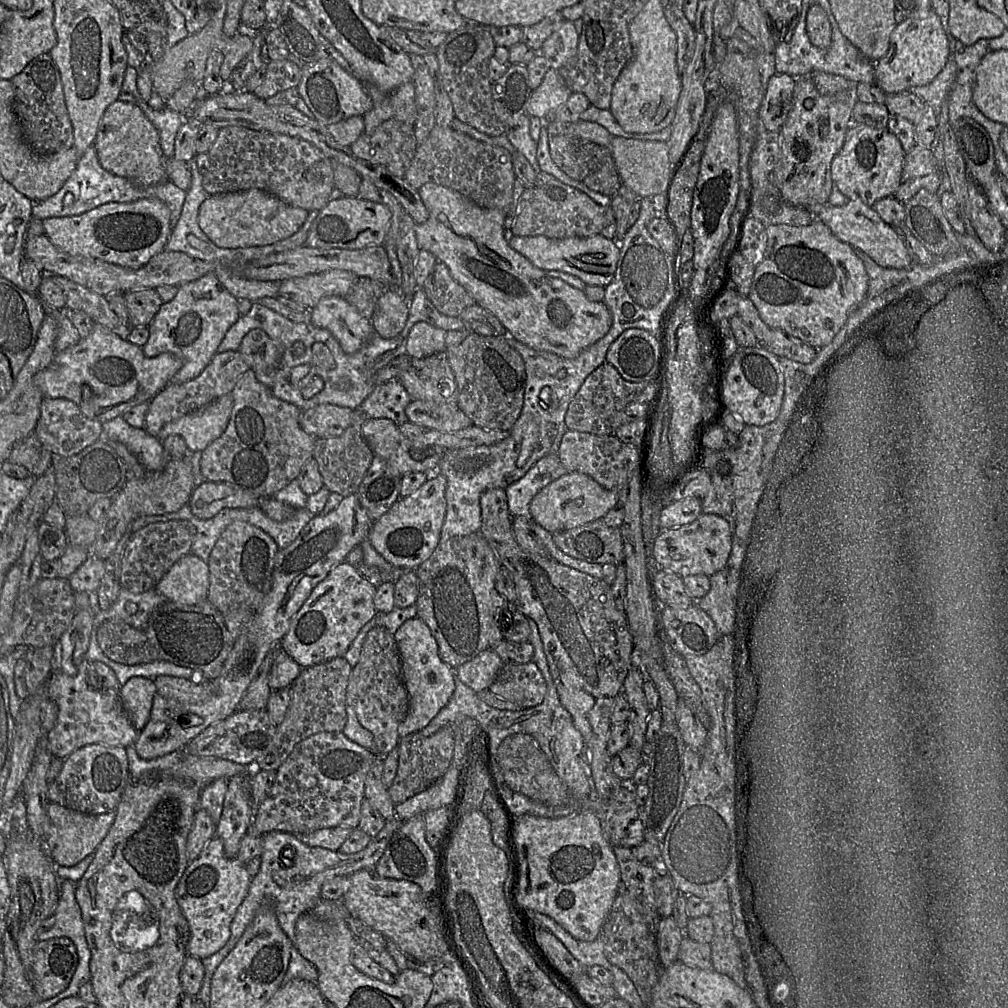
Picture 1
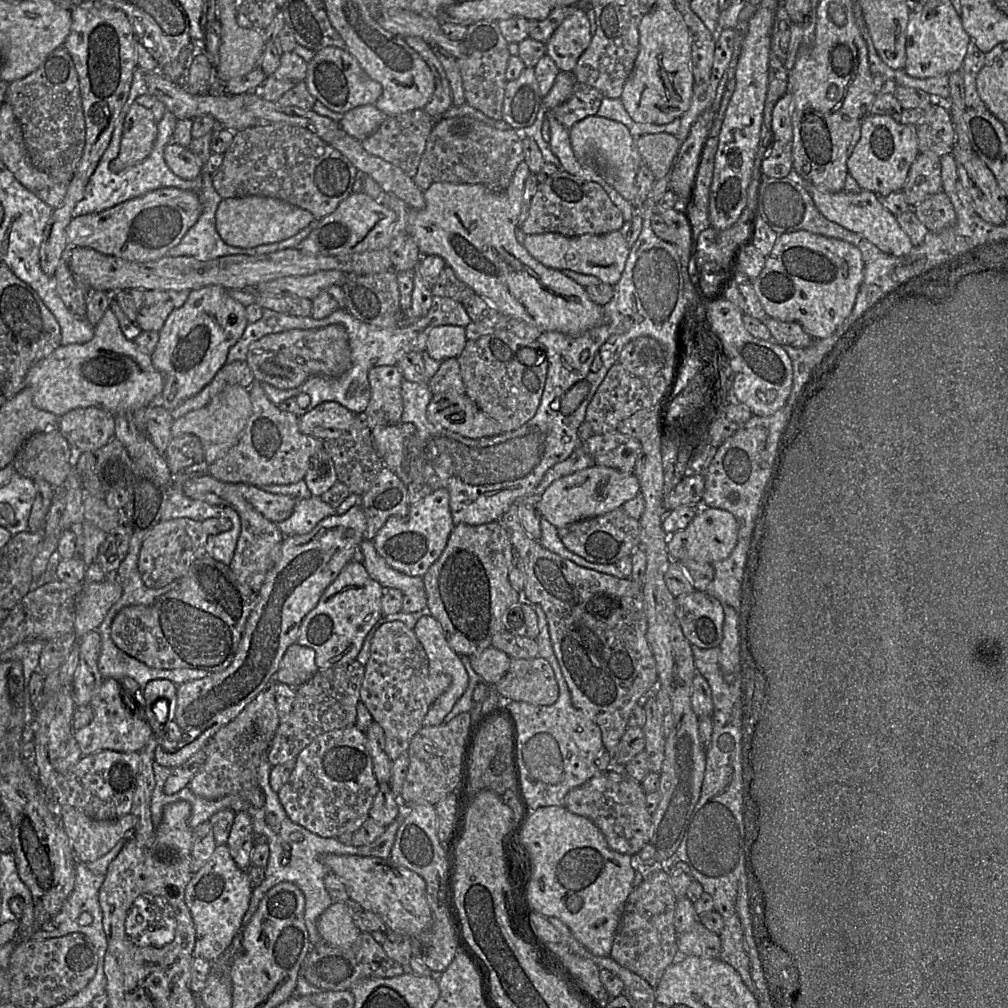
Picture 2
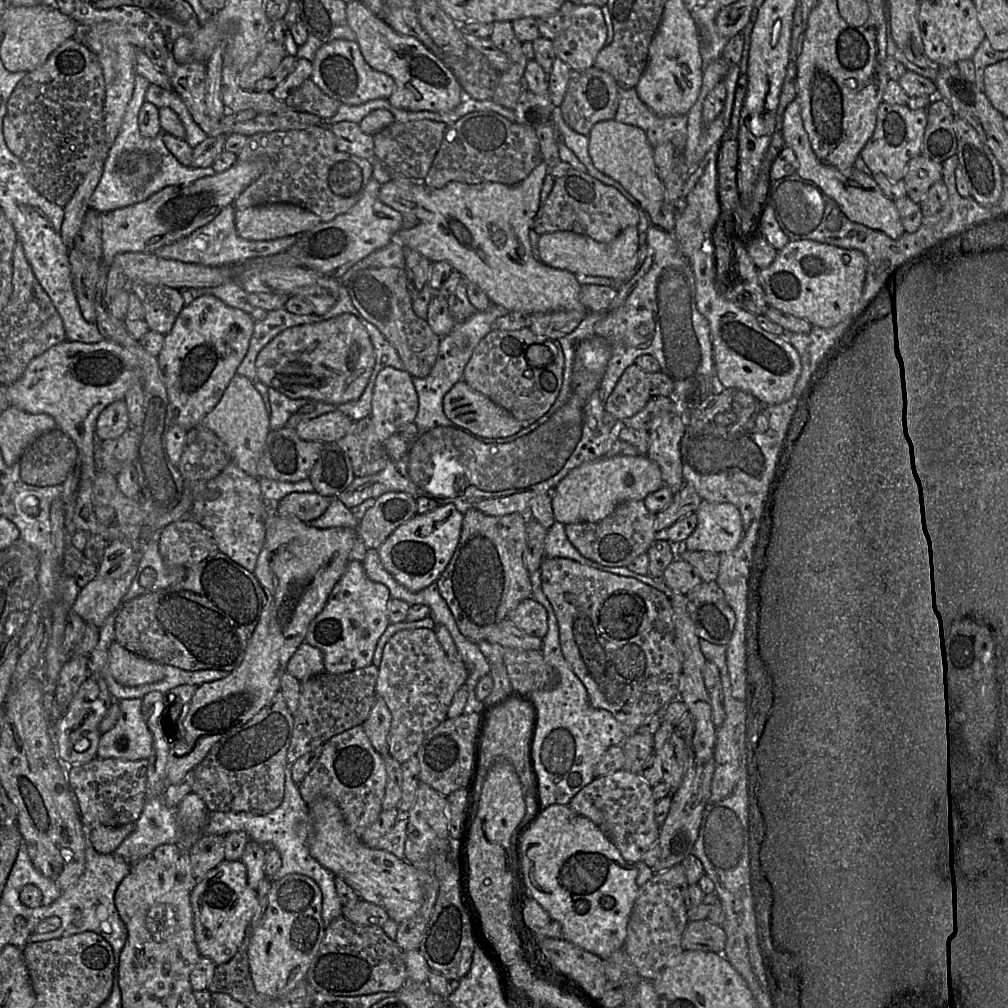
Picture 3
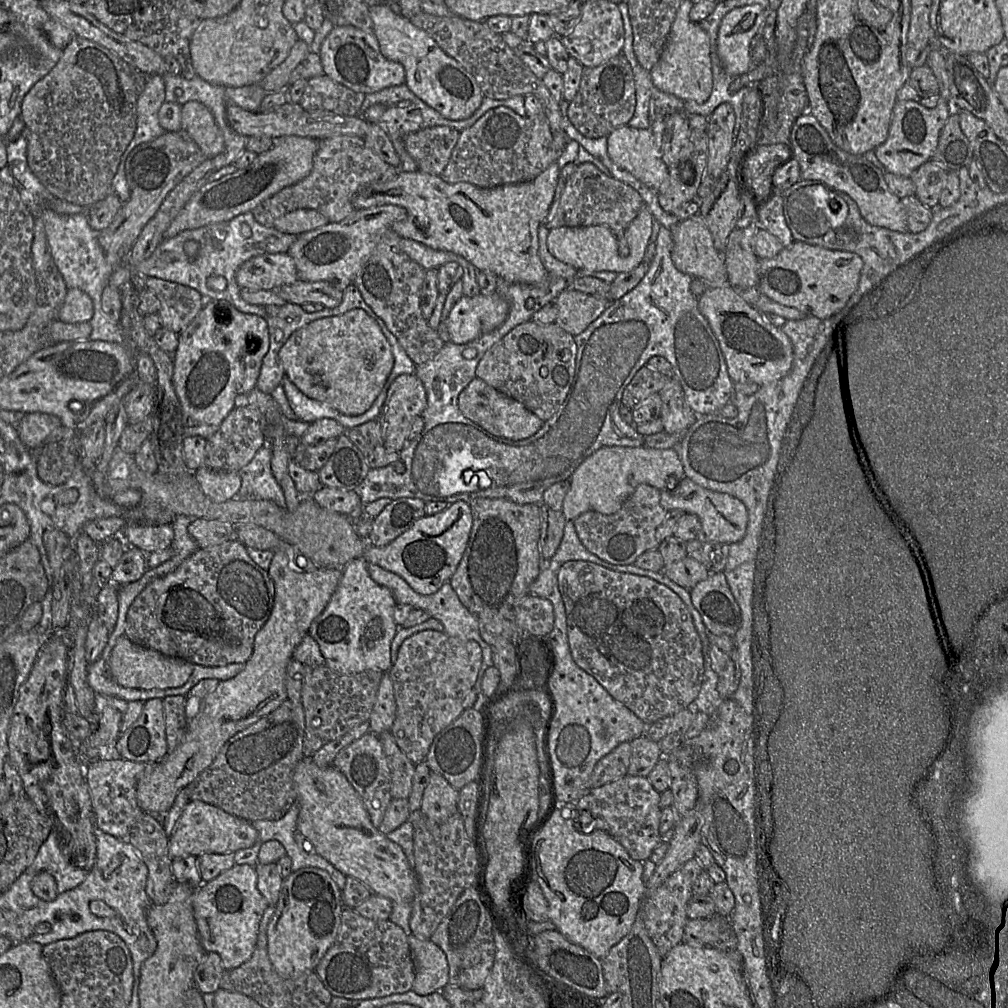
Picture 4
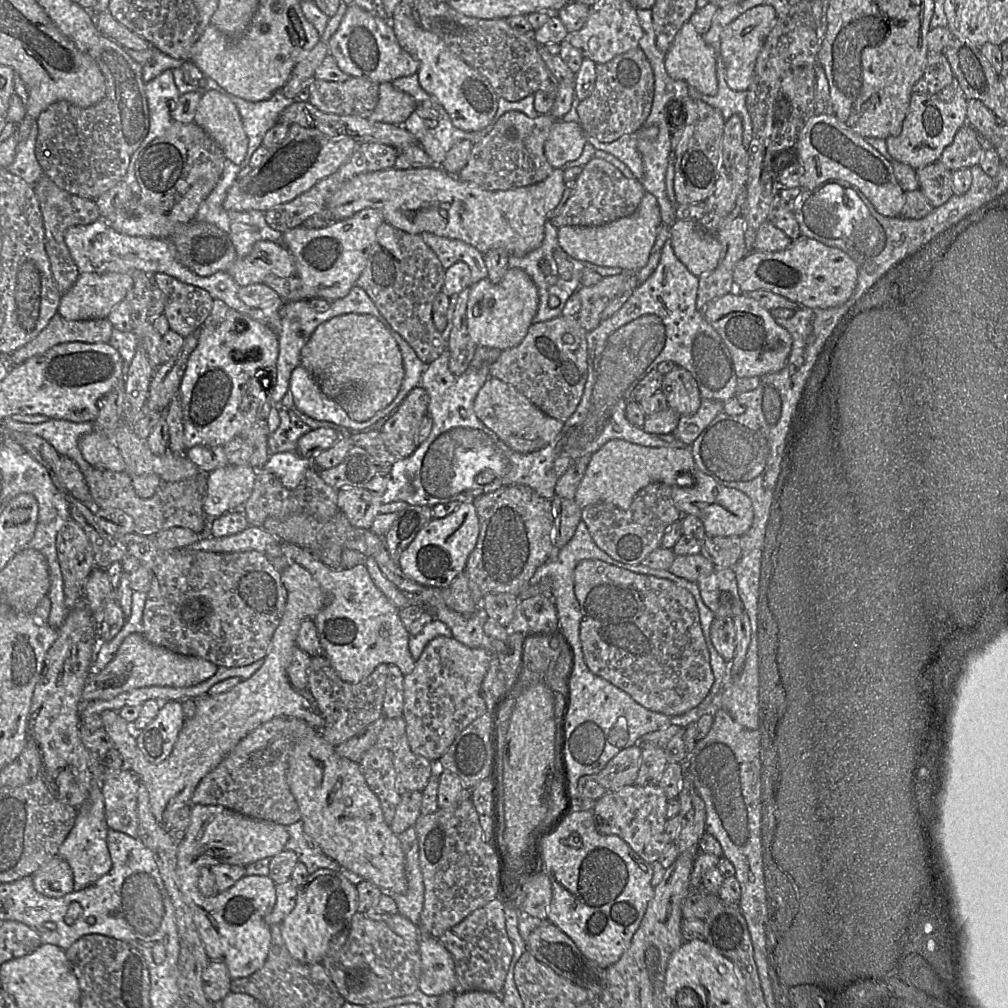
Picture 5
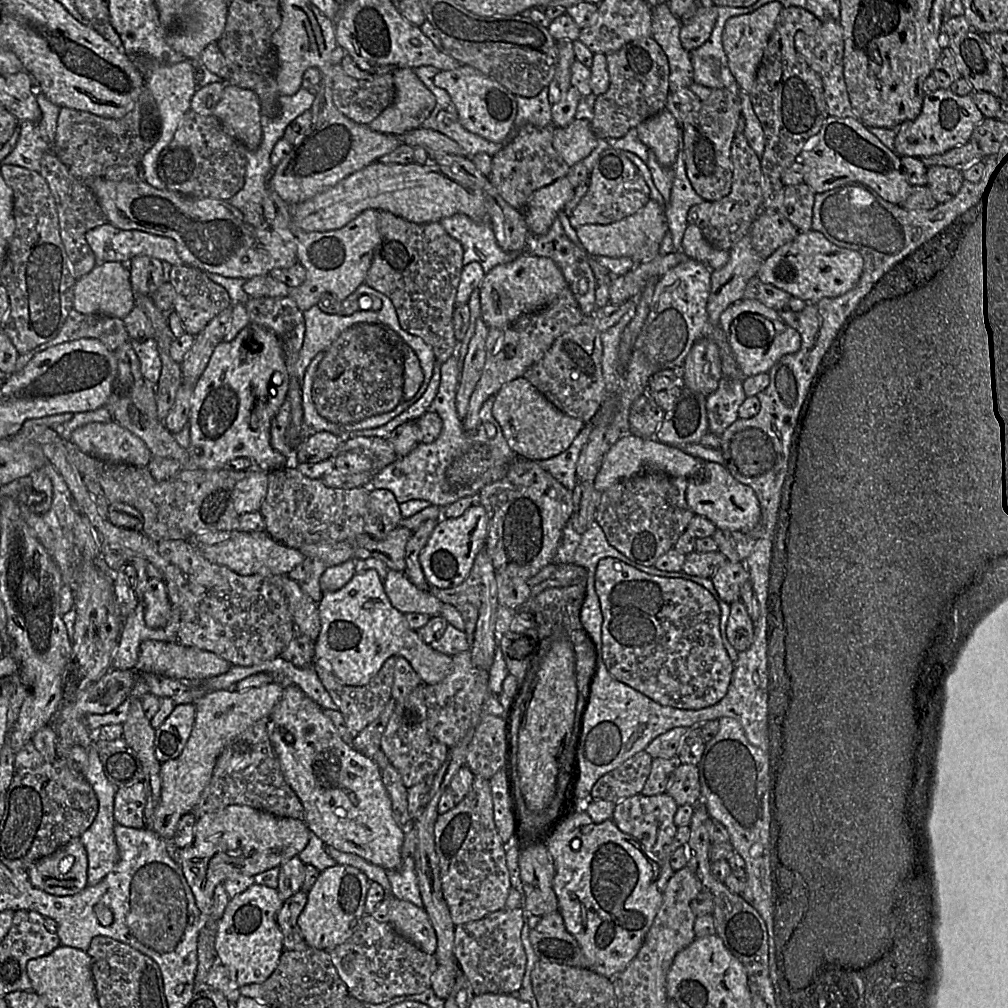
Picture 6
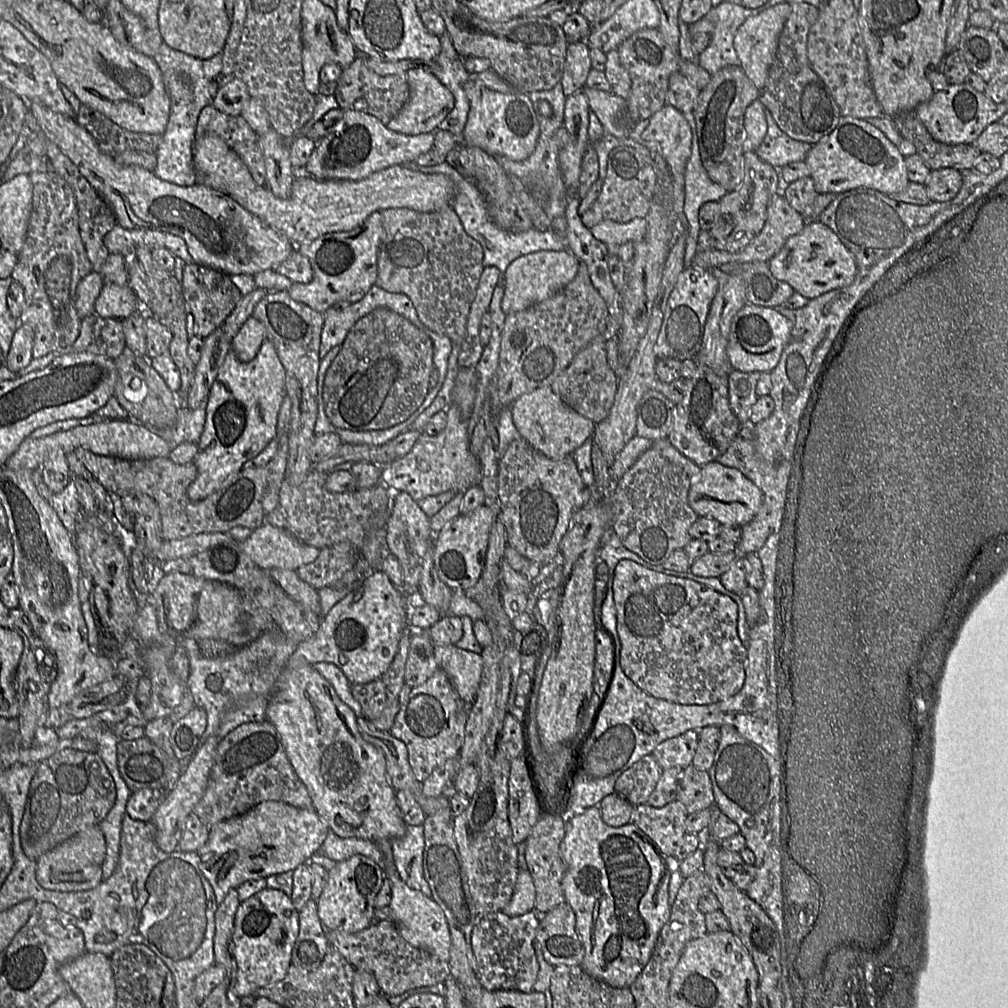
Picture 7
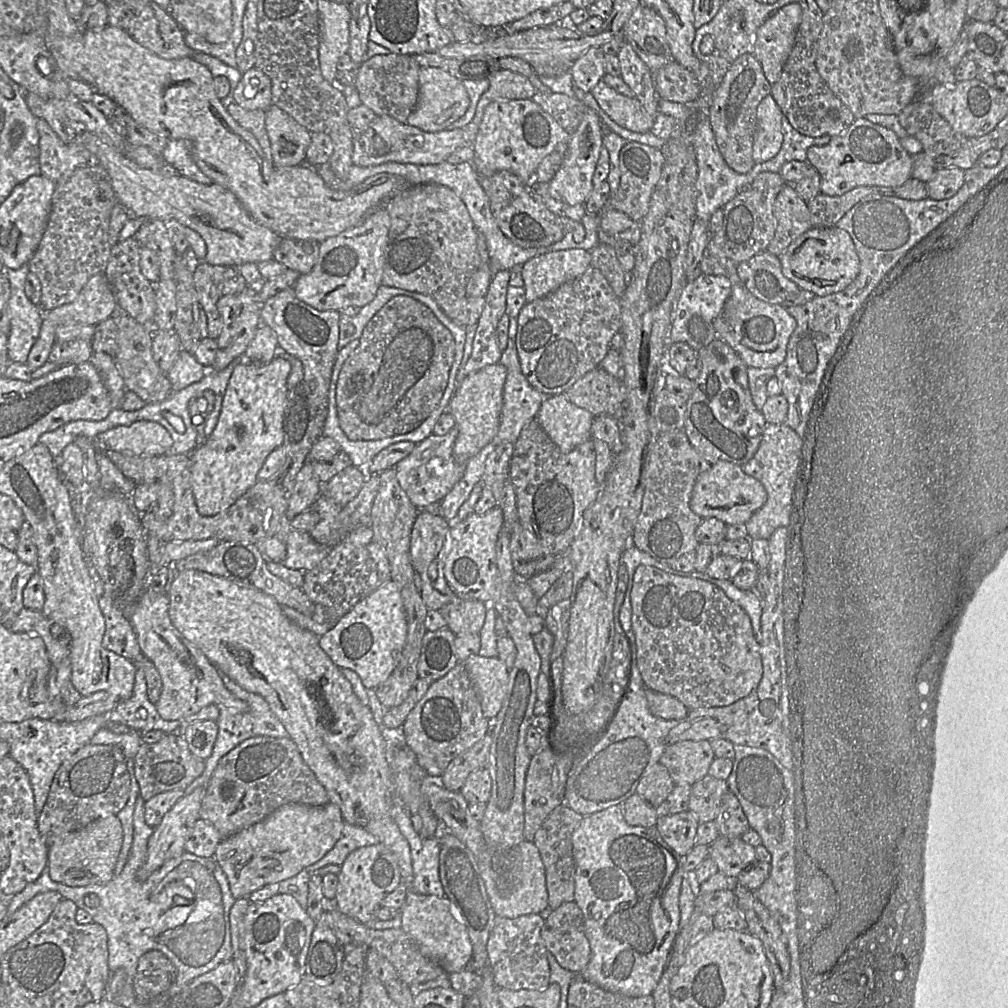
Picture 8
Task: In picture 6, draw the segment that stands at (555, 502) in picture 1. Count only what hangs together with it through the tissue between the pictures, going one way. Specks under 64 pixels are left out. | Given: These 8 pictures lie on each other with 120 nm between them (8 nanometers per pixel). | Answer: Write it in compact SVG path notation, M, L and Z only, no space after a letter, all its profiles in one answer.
M630 434L620 438L605 454L593 484L597 490L602 492L621 480L646 471L662 472L689 480L688 477L702 467L701 461L703 460L687 454L677 447L664 444L655 438L647 439Z

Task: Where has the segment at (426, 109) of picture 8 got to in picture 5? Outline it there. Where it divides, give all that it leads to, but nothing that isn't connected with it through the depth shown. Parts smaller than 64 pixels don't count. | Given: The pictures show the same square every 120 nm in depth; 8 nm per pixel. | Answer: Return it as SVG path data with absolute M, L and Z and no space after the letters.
M392 82L379 86L378 103L369 116L374 122L402 125L416 108L415 99L408 93L395 88Z

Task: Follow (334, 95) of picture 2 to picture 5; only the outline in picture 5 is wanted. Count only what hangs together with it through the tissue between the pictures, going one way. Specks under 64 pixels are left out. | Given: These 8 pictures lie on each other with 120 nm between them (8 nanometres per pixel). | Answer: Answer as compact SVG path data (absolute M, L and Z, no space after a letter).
M349 6L336 32L328 40L329 55L332 55L338 67L353 78L365 78L379 84L392 82L398 78L417 73L420 63L399 44L388 17L374 15L365 9Z

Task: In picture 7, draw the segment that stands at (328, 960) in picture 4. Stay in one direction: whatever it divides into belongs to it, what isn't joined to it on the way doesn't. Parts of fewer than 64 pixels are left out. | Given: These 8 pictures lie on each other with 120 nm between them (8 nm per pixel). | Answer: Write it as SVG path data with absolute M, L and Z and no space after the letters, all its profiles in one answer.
M382 920L357 933L331 930L327 931L327 937L330 944L356 971L366 971L375 977L381 994L386 997L395 997L412 989L444 983L450 977L448 962L410 945L400 935L393 921Z

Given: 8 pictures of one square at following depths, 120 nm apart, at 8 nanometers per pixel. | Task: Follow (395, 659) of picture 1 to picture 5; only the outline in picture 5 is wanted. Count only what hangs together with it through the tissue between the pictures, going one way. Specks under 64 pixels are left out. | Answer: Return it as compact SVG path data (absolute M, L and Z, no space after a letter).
M438 636L427 644L414 670L404 677L402 717L413 753L437 762L462 730L488 712L481 685L490 661L488 651L468 647L454 637Z

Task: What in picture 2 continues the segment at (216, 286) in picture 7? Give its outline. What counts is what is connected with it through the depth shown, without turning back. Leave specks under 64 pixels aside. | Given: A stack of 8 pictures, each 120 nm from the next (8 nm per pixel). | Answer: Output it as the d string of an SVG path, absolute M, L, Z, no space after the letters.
M132 288L129 292L134 299L137 309L136 324L142 331L153 330L159 332L163 328L170 313L176 309L168 291Z

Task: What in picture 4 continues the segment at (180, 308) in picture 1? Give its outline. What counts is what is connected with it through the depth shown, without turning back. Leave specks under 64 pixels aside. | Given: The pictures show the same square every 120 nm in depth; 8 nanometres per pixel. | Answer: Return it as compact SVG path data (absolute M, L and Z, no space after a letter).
M208 300L195 319L179 334L179 344L172 354L173 385L181 404L183 437L210 438L223 420L236 408L235 398L257 388L263 358L270 347L266 317L243 313L226 300Z

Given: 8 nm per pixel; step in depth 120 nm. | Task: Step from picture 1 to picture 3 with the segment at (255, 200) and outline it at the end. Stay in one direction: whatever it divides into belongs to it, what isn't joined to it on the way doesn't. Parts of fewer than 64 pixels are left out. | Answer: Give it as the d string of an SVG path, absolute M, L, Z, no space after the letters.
M288 203L238 209L235 213L238 235L256 241L302 234L321 222L321 218L313 212Z

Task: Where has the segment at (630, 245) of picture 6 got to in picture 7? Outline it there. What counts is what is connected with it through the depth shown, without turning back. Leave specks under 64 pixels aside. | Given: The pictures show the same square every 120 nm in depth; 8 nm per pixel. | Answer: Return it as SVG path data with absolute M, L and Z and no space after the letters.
M634 218L628 222L604 220L590 228L593 236L606 245L637 242L646 233L645 218Z

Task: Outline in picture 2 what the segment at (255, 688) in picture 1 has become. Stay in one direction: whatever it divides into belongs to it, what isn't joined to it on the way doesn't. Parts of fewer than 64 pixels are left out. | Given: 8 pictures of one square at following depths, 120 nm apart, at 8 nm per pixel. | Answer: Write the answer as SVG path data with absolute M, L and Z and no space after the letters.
M271 681L238 717L210 738L204 747L206 761L188 784L195 795L208 800L234 795L255 808L264 807L266 797L258 782L258 768L263 760L267 760L270 744L281 721L275 701L275 683Z

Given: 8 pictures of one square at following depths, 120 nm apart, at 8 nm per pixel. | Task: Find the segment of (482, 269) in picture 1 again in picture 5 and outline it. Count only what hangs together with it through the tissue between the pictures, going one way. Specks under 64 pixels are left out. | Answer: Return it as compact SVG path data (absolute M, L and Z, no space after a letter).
M439 166L361 173L347 181L329 200L330 222L349 218L366 208L381 211L384 220L410 234L432 233L462 240L481 253L504 249L510 256L523 256L537 249L544 239L548 214L563 196L563 167L554 168L543 181L505 191L489 191L446 173Z

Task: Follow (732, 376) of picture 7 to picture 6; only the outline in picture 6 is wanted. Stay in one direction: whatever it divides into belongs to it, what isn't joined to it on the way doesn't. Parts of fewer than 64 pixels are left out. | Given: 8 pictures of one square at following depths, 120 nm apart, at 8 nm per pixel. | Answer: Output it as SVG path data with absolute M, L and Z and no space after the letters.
M721 378L717 389L707 395L709 432L720 436L738 416L738 409L746 399L743 380Z

